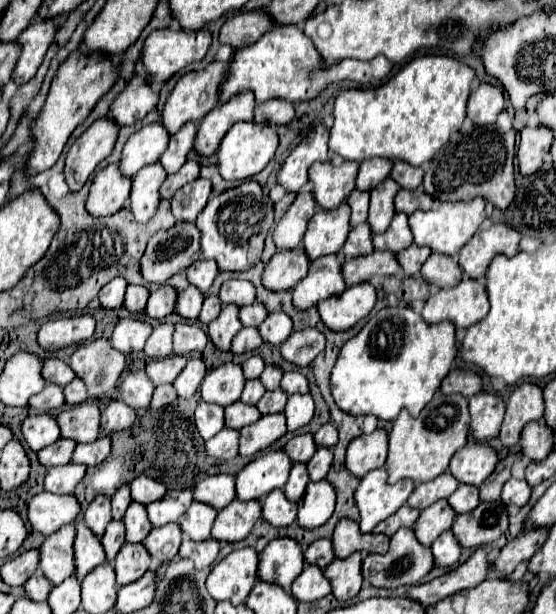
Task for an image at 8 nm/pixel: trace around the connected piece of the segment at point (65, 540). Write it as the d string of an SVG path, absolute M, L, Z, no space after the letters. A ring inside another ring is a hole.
M61 526L57 532L45 538L39 548L39 570L49 578L51 584L61 584L75 572L73 564L73 540L75 526Z

